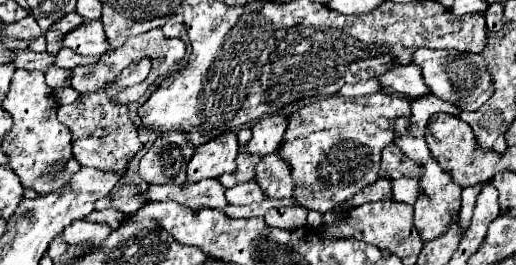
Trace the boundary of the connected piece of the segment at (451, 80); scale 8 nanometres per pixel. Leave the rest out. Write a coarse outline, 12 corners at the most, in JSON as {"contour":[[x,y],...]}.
{"contour":[[414,52],[432,94],[478,110],[494,82],[482,54]]}

